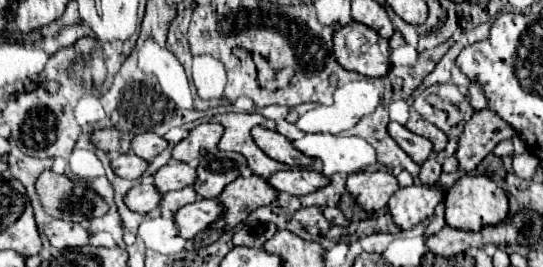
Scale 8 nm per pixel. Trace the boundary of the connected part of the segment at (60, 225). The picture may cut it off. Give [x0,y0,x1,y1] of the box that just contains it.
[44,220,90,248]

